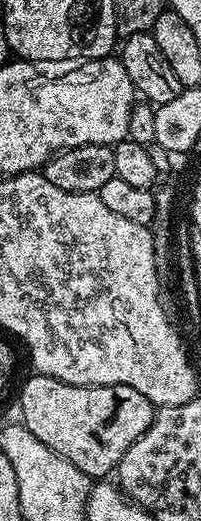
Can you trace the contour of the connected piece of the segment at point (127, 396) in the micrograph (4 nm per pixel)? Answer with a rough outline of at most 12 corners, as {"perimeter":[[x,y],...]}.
{"perimeter":[[34,375],[22,425],[92,479],[119,461],[156,406],[124,385]]}

